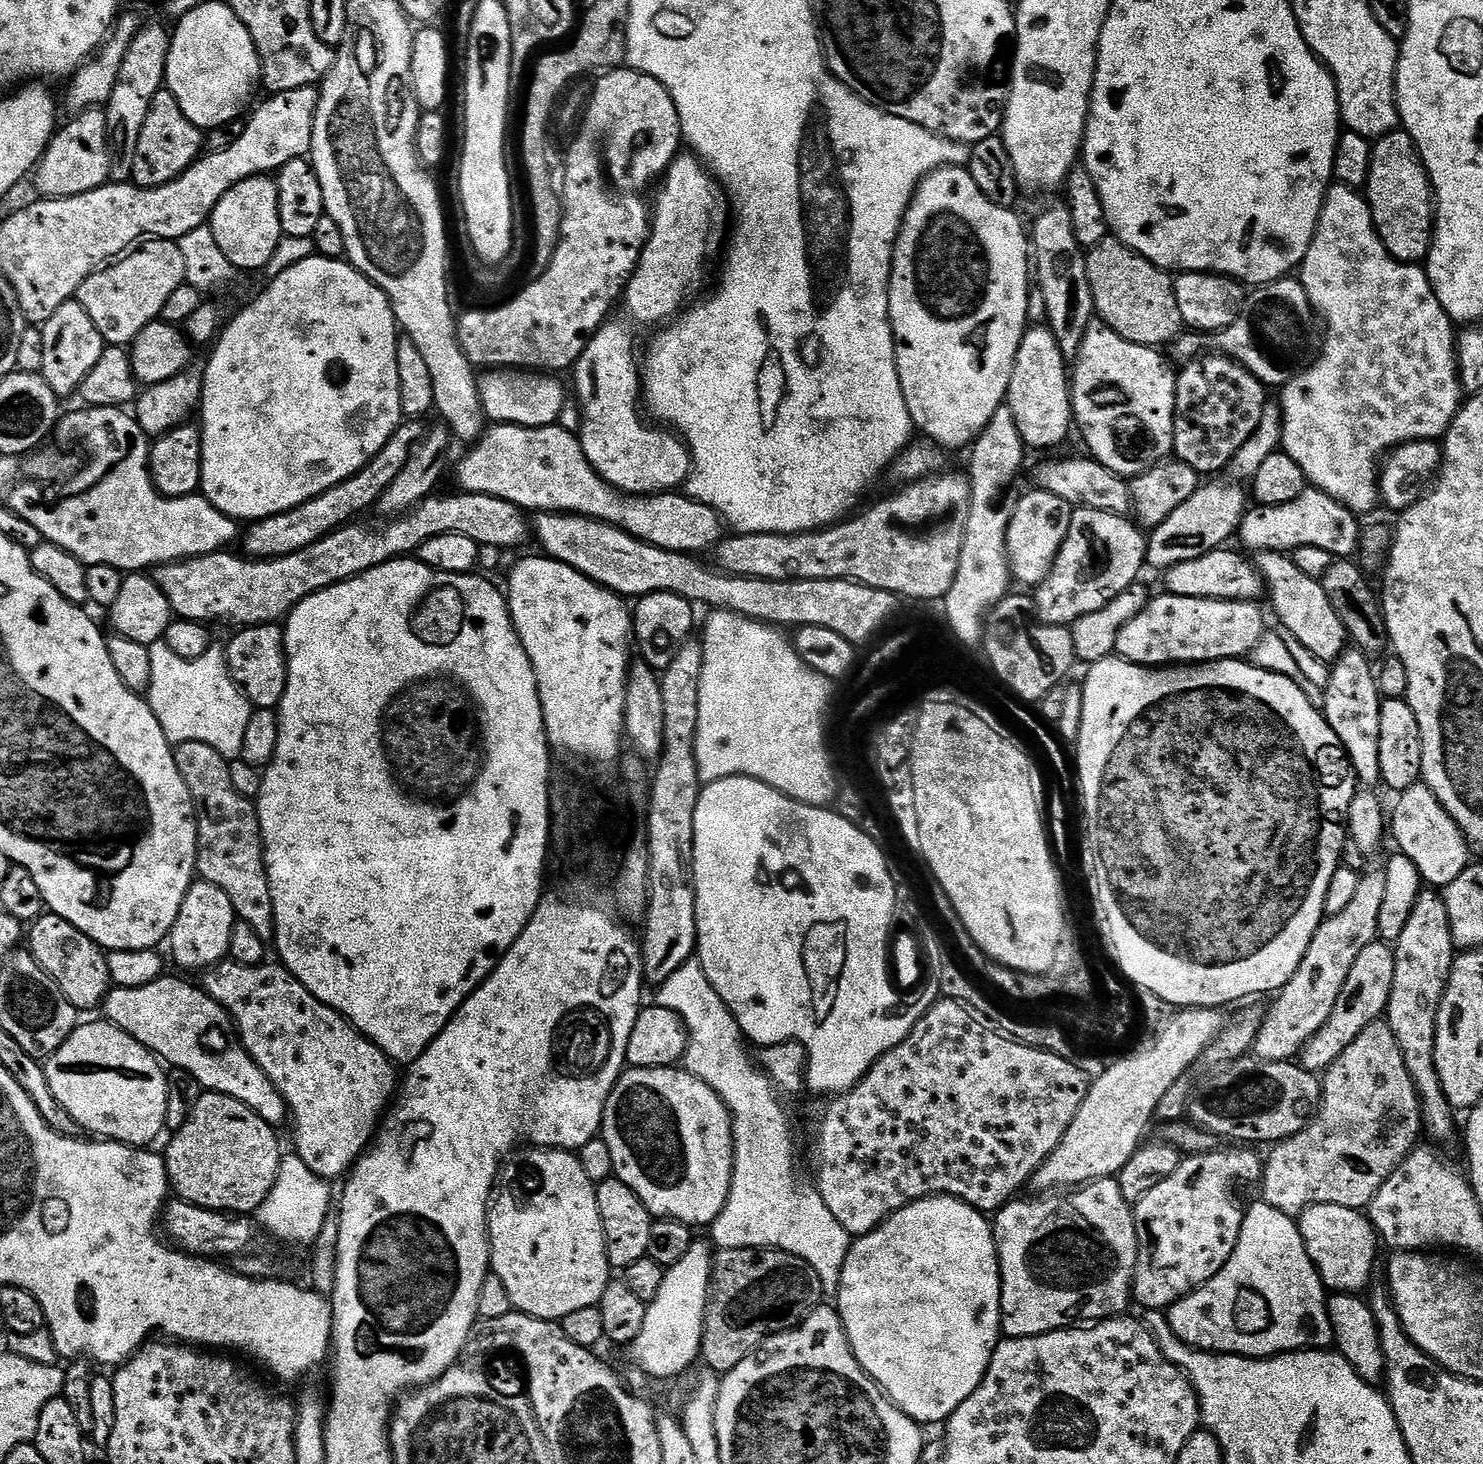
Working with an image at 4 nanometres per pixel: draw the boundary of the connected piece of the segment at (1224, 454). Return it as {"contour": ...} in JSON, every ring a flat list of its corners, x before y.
{"contour":[[1201,354,1194,360,1189,360,1179,369,1176,378,1176,409,1174,410,1174,442,1172,450,1175,459,1186,462,1188,466,1194,466,1194,470,1201,474,1207,472,1220,472,1229,467,1234,458,1234,454,1238,454,1238,450,1242,450,1242,445,1245,444,1246,438,1250,438,1250,434,1254,434,1254,430,1258,426,1258,418,1262,418,1262,410,1266,403,1266,386,1258,378,1254,378,1254,374,1250,374,1250,370,1246,370,1236,360,1232,360,1229,356,1221,356,1219,354]]}

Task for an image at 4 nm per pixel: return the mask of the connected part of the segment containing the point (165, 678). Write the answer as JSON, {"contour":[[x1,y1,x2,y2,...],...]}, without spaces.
{"contour":[[161,642,151,645,150,656,152,685,146,699,169,742,174,746,182,742,206,742,206,746,214,746,214,750,221,752,225,760,237,759,246,722,250,722,254,709,232,680,225,649,213,646,202,658,187,660,178,658,174,650]]}

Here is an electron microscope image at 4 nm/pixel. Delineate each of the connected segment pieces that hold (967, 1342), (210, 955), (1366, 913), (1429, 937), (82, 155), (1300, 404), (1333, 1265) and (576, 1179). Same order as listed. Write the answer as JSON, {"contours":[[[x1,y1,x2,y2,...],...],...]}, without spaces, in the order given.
{"contours":[[[926,1196,916,1200,902,1210,883,1220,879,1226,866,1235,853,1239,848,1249,848,1257,842,1266,840,1275,840,1290,835,1293,834,1304,844,1323,844,1332,852,1347,852,1354,858,1363,864,1367,868,1377,882,1389,892,1403,898,1405,911,1420,921,1426,947,1421,949,1416,978,1390,982,1378,992,1361,992,1352,1002,1339,1000,1323,1000,1259,996,1253,996,1237,993,1225,985,1213,957,1200,954,1196]],[[197,879,186,890,186,898,182,898,182,910,178,910,178,918,174,922,166,941,172,947,172,960,180,968,213,968,220,961,229,959,230,934,234,934,236,911,230,906,230,898,218,890,210,882]],[[1365,871,1358,882,1354,899,1343,908,1342,914,1325,916,1321,920,1306,950,1306,958,1302,958,1298,970,1294,970,1294,978,1290,978,1290,982,1286,982,1286,986,1275,993,1273,1000,1276,1001,1273,1002,1272,1009,1264,1012,1264,1022,1252,1044,1252,1052,1257,1058,1275,1064,1283,1060,1295,1061,1306,1042,1310,1042,1310,1038,1314,1038,1314,1034,1326,1026,1326,1018,1330,1018,1334,1002,1338,1002,1342,986,1346,986,1354,958,1358,958,1358,954,1362,954,1362,950,1366,950,1366,946,1377,939,1385,891,1384,871]],[[1423,890,1418,894,1414,910,1411,911,1402,936,1396,940,1394,947,1394,986,1390,990,1386,1019,1390,1030,1394,1030,1398,1050,1402,1050,1402,1058,1406,1062,1406,1070,1410,1070,1416,1093,1420,1095,1423,1131,1427,1135,1429,1132,1436,1140,1448,1140,1456,1132,1457,1113,1444,1096,1434,1062,1434,1050,1438,1010,1446,994,1452,962,1458,955,1458,949,1452,940,1450,914,1446,914,1446,902,1439,891]],[[88,108,84,112,75,113,71,119,65,128,63,125,53,136,43,158,34,169,39,195,50,200,86,194,109,183,110,154,104,108]],[[1336,182,1324,195,1324,205,1320,211,1320,217,1316,223,1316,233,1308,247,1308,253,1304,256,1304,262,1298,269,1298,279,1303,284,1306,294,1312,303,1312,310,1322,321,1326,331,1322,336,1322,347,1312,363,1298,373,1289,384,1279,389,1278,403,1282,410,1282,451,1298,466,1302,466,1304,479,1311,487,1319,488,1321,492,1330,494,1338,502,1342,502,1351,512,1363,514,1372,512,1381,503,1380,481,1378,479,1378,461,1385,454,1397,448,1399,444,1414,442,1415,440,1439,441,1452,425,1452,419,1460,412,1462,403,1462,389,1460,387,1460,372,1456,368,1456,342,1457,333,1452,333,1454,321,1448,317,1442,302,1432,289,1432,283,1428,281,1428,273,1419,263,1403,264,1396,260,1386,250,1382,238,1377,234,1372,221,1372,211,1367,199,1357,189,1348,188,1345,184]],[[1311,1204,1298,1217,1306,1250,1325,1289,1336,1294,1360,1294,1372,1280,1376,1268,1378,1237,1372,1221,1359,1208]],[[525,1149,503,1165,498,1195,490,1204,490,1268,502,1278,515,1311,559,1322,574,1310,597,1307,610,1279,596,1185,586,1178,575,1151]]]}

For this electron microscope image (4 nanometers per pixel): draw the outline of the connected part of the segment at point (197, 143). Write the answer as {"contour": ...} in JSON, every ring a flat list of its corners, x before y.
{"contour":[[161,90,154,94,154,102,150,102,150,110,146,114,146,123,142,126,142,135,138,138,138,146,134,150,134,170,131,183,137,188,157,188,176,180,192,164,200,159,206,148,205,133,194,126,182,114,182,106,178,106,172,93]]}

